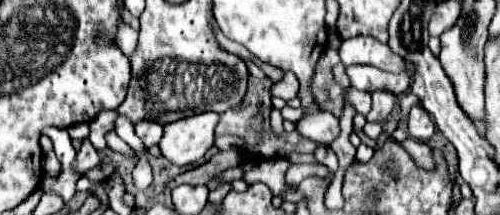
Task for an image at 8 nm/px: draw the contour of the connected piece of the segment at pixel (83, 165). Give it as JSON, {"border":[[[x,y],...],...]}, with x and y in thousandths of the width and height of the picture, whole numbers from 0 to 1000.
{"border":[[[168,656],[164,665],[164,693],[152,712],[152,740],[148,740],[148,795],[160,805],[160,814],[172,814],[172,795],[188,786],[196,758],[192,758],[192,693],[184,684],[180,656]]]}

